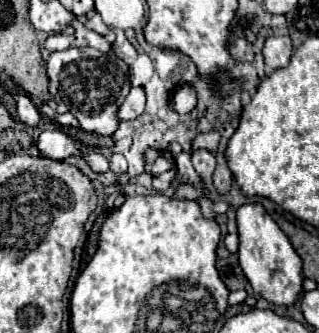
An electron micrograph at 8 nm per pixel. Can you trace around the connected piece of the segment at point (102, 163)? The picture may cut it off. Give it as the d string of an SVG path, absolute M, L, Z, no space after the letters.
M100 153L86 155L84 159L88 161L88 165L90 165L96 173L104 173L104 171L108 171L108 167L110 167L110 161L108 161L104 155L100 155Z

